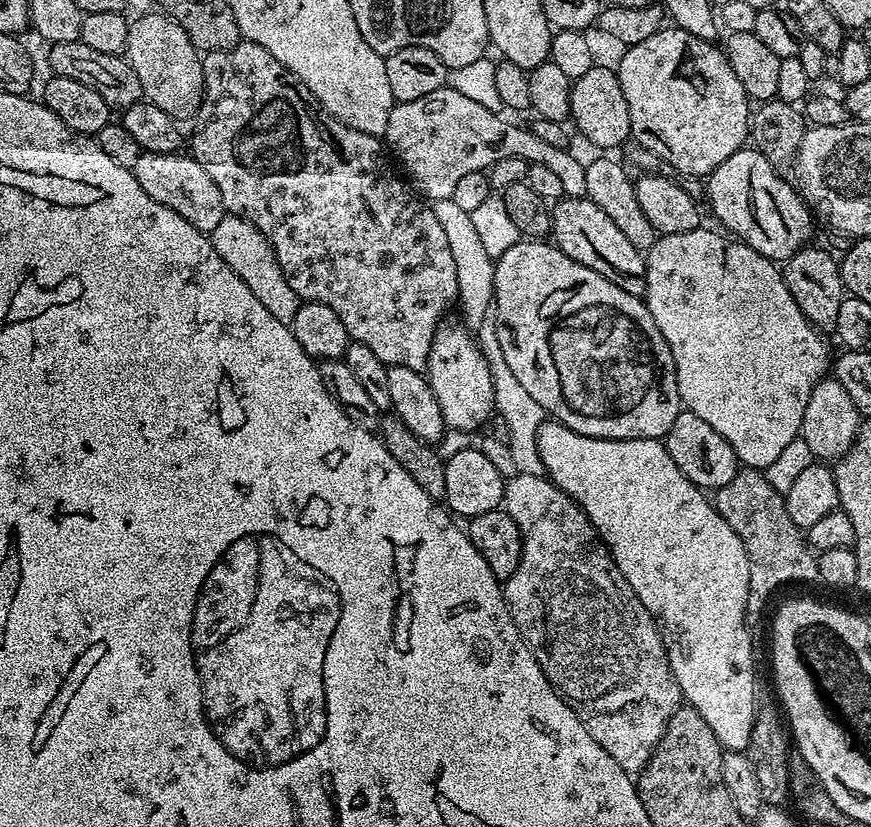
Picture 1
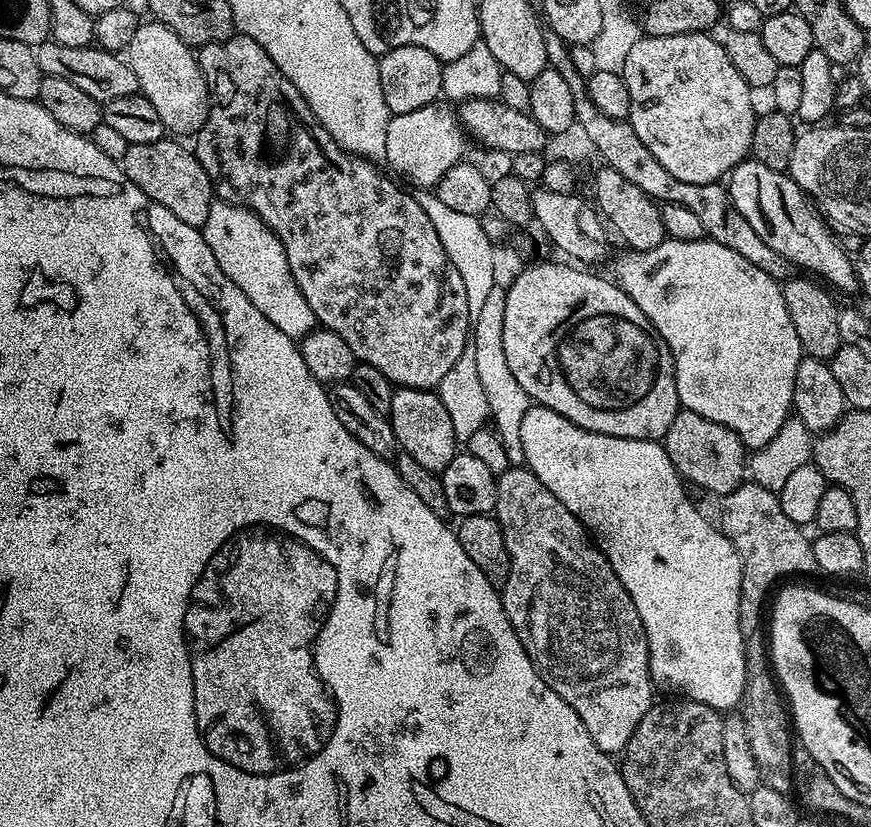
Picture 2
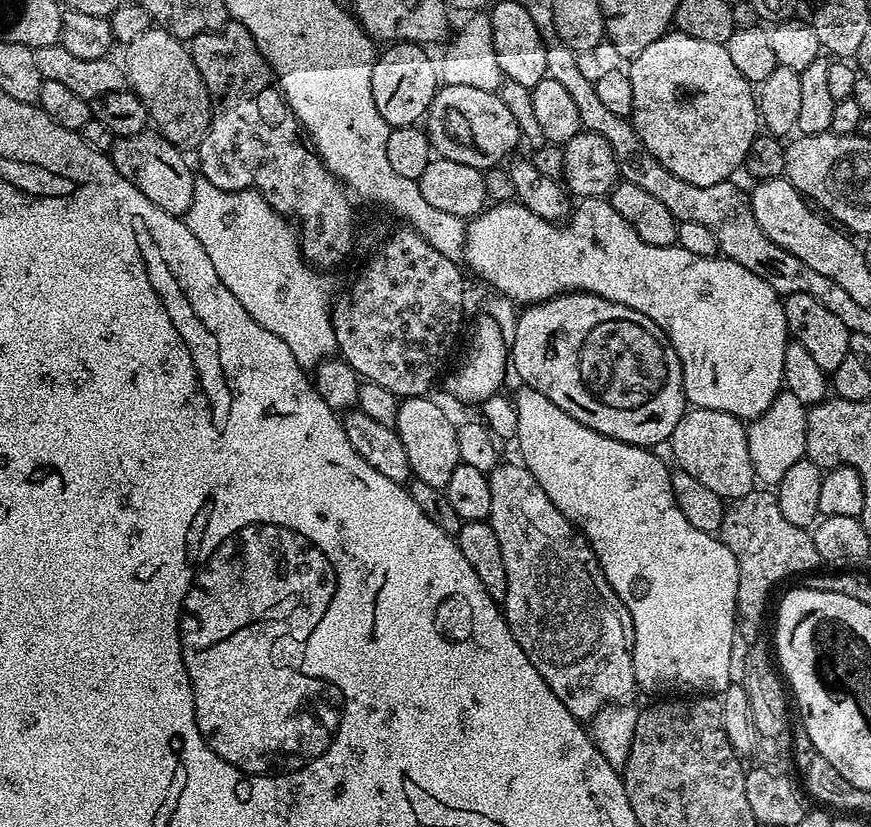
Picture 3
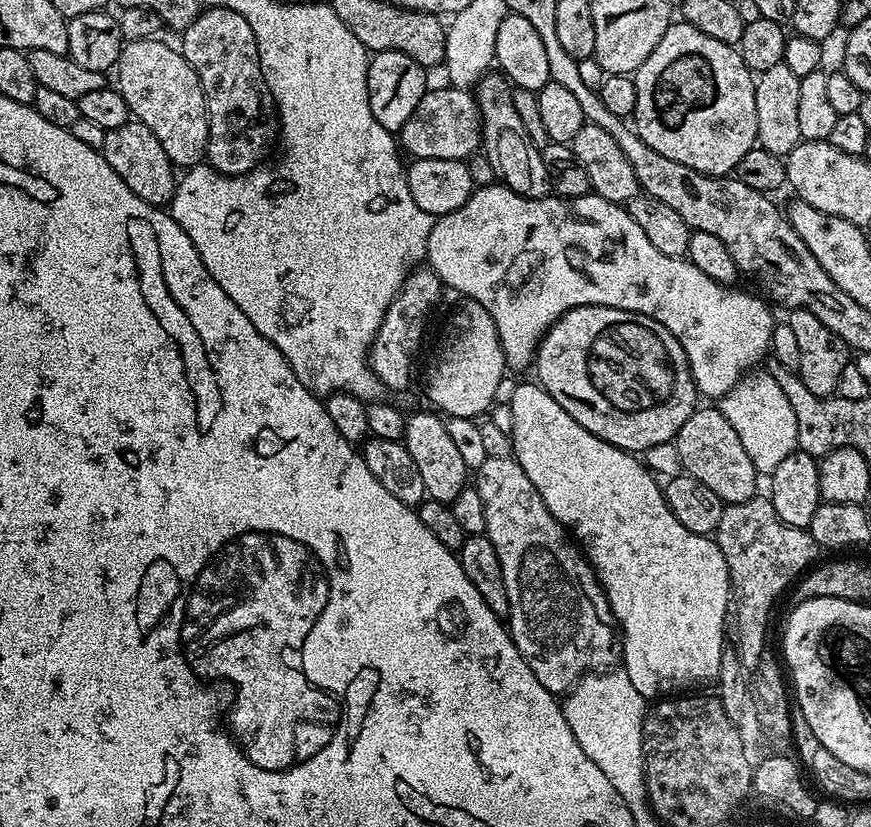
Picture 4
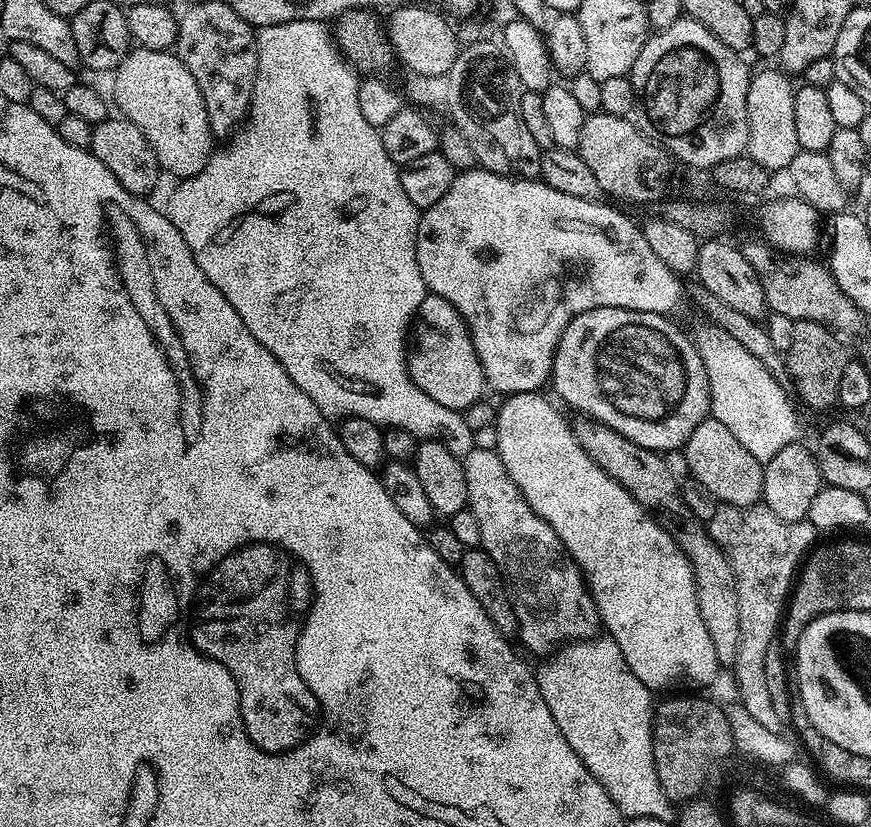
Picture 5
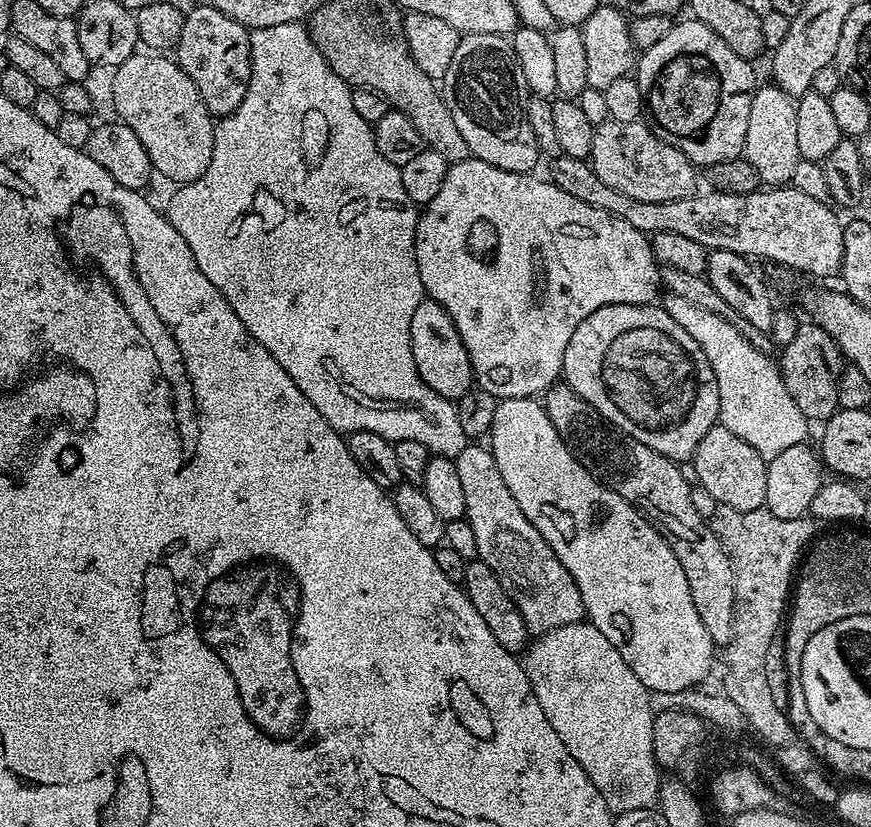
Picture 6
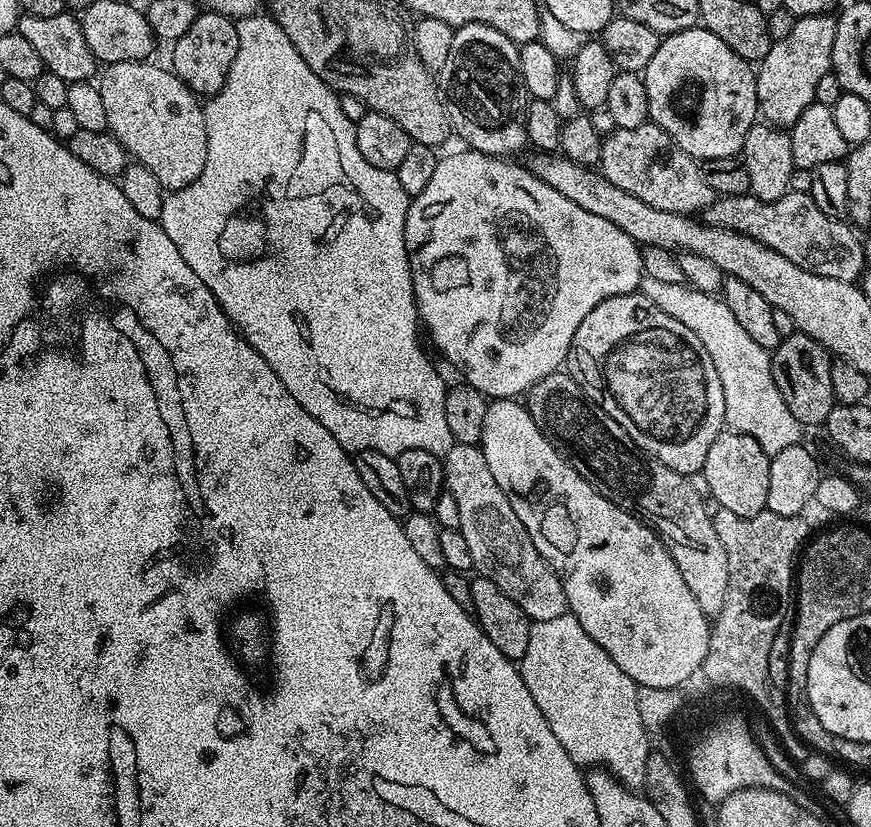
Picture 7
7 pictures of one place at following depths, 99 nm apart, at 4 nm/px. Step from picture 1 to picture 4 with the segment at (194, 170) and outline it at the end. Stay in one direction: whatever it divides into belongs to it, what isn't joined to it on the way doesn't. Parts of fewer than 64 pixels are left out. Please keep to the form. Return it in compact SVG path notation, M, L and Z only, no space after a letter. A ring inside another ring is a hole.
M132 118L127 124L107 129L102 151L106 162L110 162L110 170L114 170L114 174L118 174L118 178L122 178L122 182L126 182L126 186L130 186L134 194L138 194L138 198L142 198L147 204L171 205L178 176L170 158L166 158L166 150L162 150L162 142L154 138L150 126Z

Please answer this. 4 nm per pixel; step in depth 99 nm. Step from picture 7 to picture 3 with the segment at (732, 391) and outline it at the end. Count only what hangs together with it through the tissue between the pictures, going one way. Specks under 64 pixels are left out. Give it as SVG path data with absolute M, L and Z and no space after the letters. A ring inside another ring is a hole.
M782 390L774 398L772 405L747 425L750 462L754 466L754 474L761 485L779 484L782 477L786 475L786 470L794 466L794 462L805 459L807 417L806 405L798 402L794 394Z

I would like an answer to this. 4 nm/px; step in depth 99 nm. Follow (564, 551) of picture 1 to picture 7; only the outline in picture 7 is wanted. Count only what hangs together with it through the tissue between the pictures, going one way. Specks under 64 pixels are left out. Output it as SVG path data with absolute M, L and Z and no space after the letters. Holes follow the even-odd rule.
M453 443L442 459L444 486L458 504L459 530L468 543L473 569L510 594L533 622L558 618L567 612L566 594L556 571L538 554L530 534L526 534L522 522L518 522L514 506L510 506L502 486L494 482L494 474L490 474L490 466L486 466L484 451L477 445Z

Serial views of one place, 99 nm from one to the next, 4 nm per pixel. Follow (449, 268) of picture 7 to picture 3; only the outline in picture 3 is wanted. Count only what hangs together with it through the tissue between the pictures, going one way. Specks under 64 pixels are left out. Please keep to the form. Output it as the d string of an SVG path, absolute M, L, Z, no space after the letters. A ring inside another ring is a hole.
M584 198L577 204L580 205L577 208L575 205L571 209L566 222L557 222L540 218L538 214L534 214L534 210L526 210L526 206L519 202L493 203L491 206L485 207L479 216L473 216L467 221L463 259L468 259L473 274L481 276L492 287L492 290L495 290L499 295L508 296L520 306L538 304L541 300L548 300L552 296L566 292L589 292L615 304L630 306L634 310L638 310L638 314L646 314L646 318L650 318L650 322L658 325L666 334L666 338L670 338L670 342L678 354L680 365L684 371L684 398L691 407L722 410L726 414L734 414L739 420L745 422L751 422L760 417L784 388L782 362L786 362L786 346L790 343L790 333L788 319L784 313L784 301L780 293L773 290L770 282L762 282L762 278L758 278L758 274L750 274L750 270L746 270L746 266L738 266L738 262L726 260L719 254L699 256L679 246L663 248L662 246L650 246L650 242L642 242L642 238L638 238L634 226L630 226L630 222L626 222L626 218L622 218L622 214L618 214L618 210L614 210L614 206L607 199Z

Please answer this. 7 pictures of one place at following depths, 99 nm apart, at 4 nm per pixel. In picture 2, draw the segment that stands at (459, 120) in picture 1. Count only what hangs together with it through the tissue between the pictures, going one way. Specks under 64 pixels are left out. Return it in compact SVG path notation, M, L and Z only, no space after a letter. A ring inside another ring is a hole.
M442 102L428 104L420 107L418 110L412 110L407 114L391 115L385 123L384 130L384 155L385 163L393 169L390 169L397 177L402 176L411 182L411 187L420 190L433 189L438 181L441 180L456 164L463 161L466 152L466 134L458 119L457 113L444 106Z

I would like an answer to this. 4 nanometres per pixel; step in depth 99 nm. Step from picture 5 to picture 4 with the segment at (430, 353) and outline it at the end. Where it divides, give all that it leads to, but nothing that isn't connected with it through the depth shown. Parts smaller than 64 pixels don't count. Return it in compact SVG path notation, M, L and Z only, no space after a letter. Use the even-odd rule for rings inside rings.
M473 300L462 303L451 316L442 334L442 342L426 370L424 392L441 413L447 413L447 417L472 419L493 407L508 367L490 312Z

